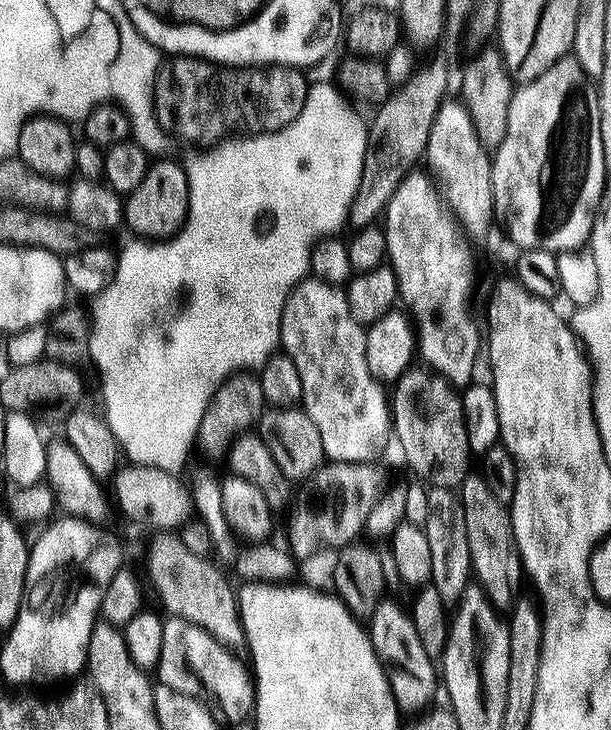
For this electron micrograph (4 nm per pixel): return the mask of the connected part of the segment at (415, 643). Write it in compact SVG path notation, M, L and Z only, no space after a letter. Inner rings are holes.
M392 599L381 600L374 614L370 617L370 627L367 629L372 649L388 679L390 690L394 694L394 702L401 713L414 712L420 714L433 703L438 690L438 668L434 658L426 654L418 630L414 630L411 615ZM372 624L372 628L371 628ZM428 704L428 705L427 705Z

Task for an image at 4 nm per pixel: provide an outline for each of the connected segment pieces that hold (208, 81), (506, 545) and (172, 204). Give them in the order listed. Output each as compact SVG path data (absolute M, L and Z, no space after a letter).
M176 54L165 59L156 74L156 116L160 119L161 128L186 140L214 142L229 134L277 132L290 126L290 122L302 114L310 80L300 72L303 71L299 67L286 64L229 66L217 64L215 60L205 60L202 56Z
M469 474L459 486L458 499L466 518L466 542L470 542L470 562L475 583L496 610L511 609L518 599L522 565L512 529L512 513L486 486L483 475Z
M153 159L146 170L146 178L138 182L133 192L127 193L122 204L122 220L132 232L137 232L137 237L148 242L163 242L176 235L184 227L184 221L188 219L188 175L184 173L183 163L175 164L172 160Z

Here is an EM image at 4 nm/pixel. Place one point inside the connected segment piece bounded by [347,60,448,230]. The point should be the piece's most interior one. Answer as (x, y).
(398, 136)

